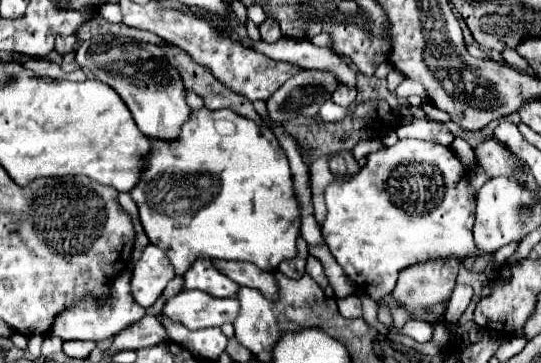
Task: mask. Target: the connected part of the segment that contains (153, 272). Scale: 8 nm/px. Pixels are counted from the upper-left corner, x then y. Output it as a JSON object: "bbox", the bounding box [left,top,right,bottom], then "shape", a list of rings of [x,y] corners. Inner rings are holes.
{"bbox":[131,243,175,307],"shape":[[[149,243],[141,259],[137,261],[131,277],[131,289],[135,301],[143,307],[151,307],[173,277],[175,271],[169,257],[157,245]]]}

